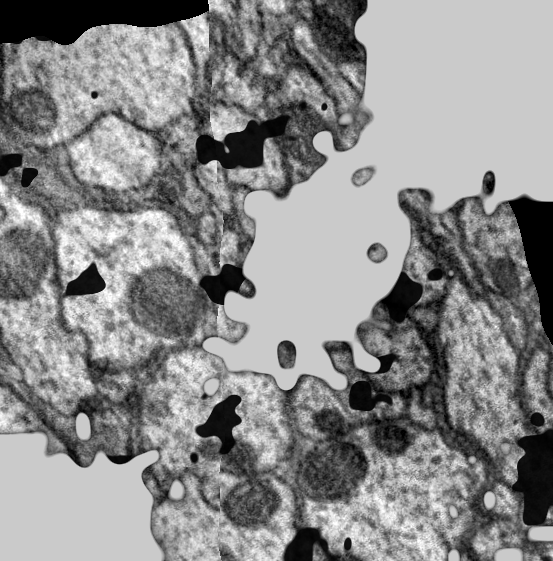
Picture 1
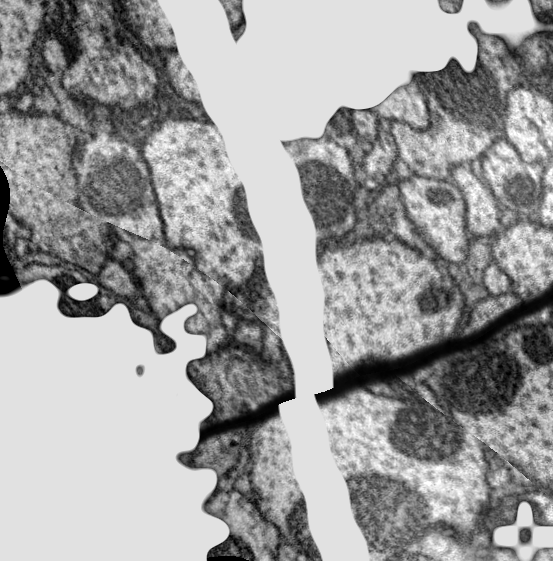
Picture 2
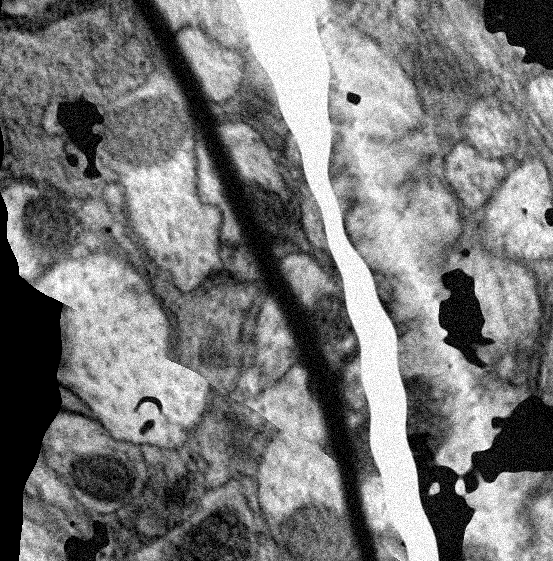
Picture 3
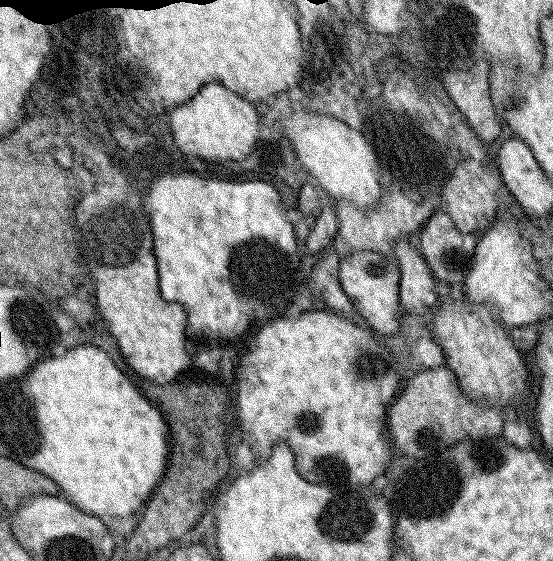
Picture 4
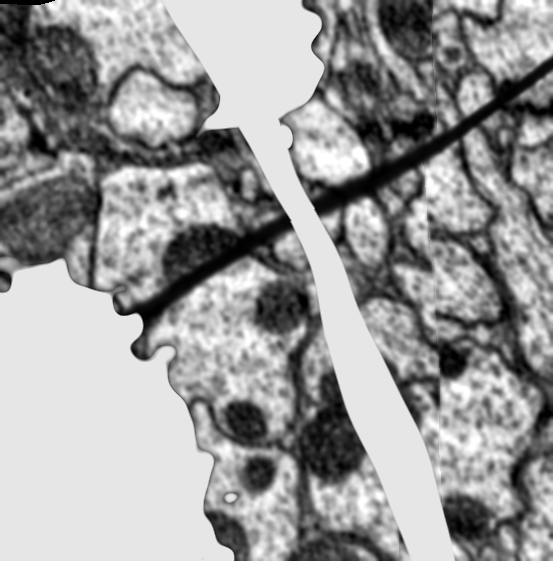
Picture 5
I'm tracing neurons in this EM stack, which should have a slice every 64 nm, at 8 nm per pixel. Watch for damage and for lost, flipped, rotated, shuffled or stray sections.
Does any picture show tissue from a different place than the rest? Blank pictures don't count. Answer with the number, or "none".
none

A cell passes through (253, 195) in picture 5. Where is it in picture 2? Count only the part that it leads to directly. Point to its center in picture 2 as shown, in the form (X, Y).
(365, 121)

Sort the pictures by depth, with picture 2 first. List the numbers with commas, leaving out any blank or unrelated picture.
2, 4, 1, 3, 5

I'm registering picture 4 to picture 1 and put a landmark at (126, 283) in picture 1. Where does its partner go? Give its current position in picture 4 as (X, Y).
(224, 255)

